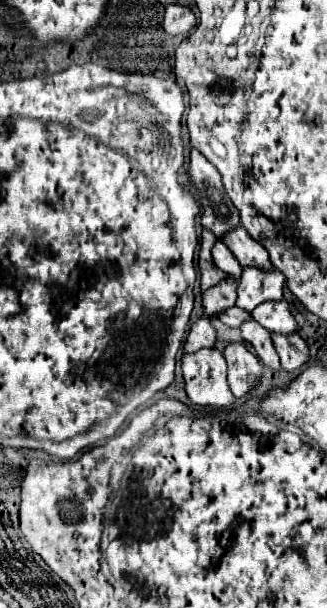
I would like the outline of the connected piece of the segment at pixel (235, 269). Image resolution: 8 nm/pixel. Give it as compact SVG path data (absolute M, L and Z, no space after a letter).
M223 241L215 243L215 247L213 247L213 261L215 261L215 265L221 271L225 271L227 275L231 275L231 277L235 277L239 281L239 277L241 277L241 265L239 265L239 261L235 261L233 253L223 245Z

